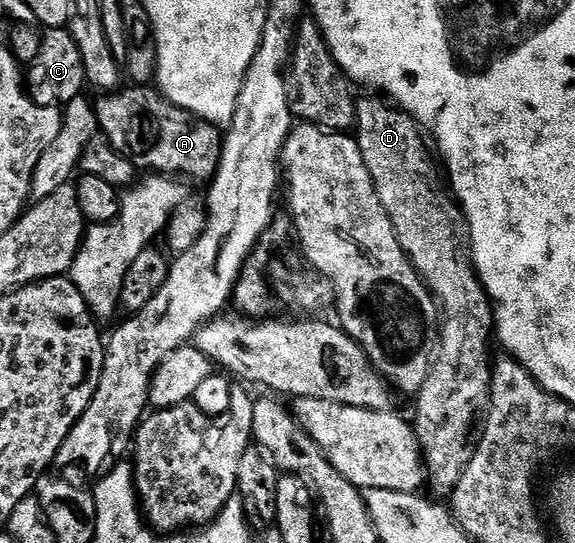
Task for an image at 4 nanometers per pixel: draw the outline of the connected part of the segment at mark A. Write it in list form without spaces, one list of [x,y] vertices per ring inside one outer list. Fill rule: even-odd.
[[[129,88],[107,92],[96,101],[94,113],[98,117],[101,136],[135,166],[147,165],[150,168],[147,170],[158,175],[191,177],[203,183],[213,181],[222,154],[223,130],[176,107],[157,88]]]

